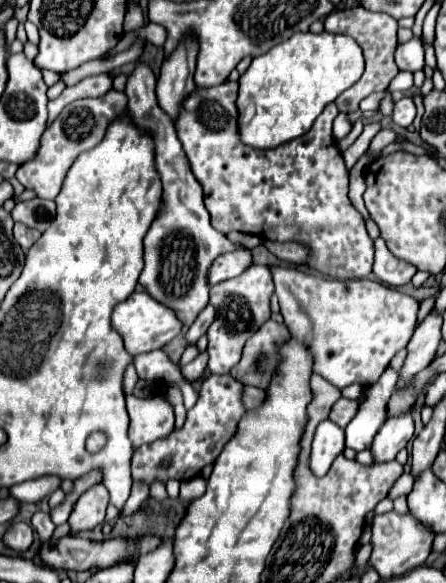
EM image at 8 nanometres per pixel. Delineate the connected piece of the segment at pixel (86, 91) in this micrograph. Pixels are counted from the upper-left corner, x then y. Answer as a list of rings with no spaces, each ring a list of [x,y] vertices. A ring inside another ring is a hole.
[[[99,74],[99,76],[89,76],[85,80],[81,80],[79,84],[71,86],[71,88],[65,88],[63,94],[49,102],[49,120],[47,124],[51,124],[53,120],[57,120],[57,116],[61,114],[61,110],[79,100],[79,98],[99,98],[99,96],[105,96],[109,90],[113,88],[113,76],[111,74]]]

